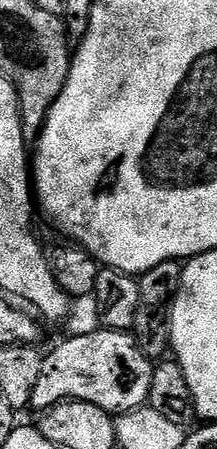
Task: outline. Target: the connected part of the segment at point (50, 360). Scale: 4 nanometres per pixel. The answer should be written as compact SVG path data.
M97 330L90 331L87 335L74 335L71 339L64 340L59 347L45 352L40 382L37 383L35 391L32 392L32 401L30 402L30 407L33 410L36 409L35 412L49 411L57 403L77 401L79 403L91 403L111 413L125 413L137 411L149 400L155 364L138 348L137 339L134 338L133 334L125 331Z

